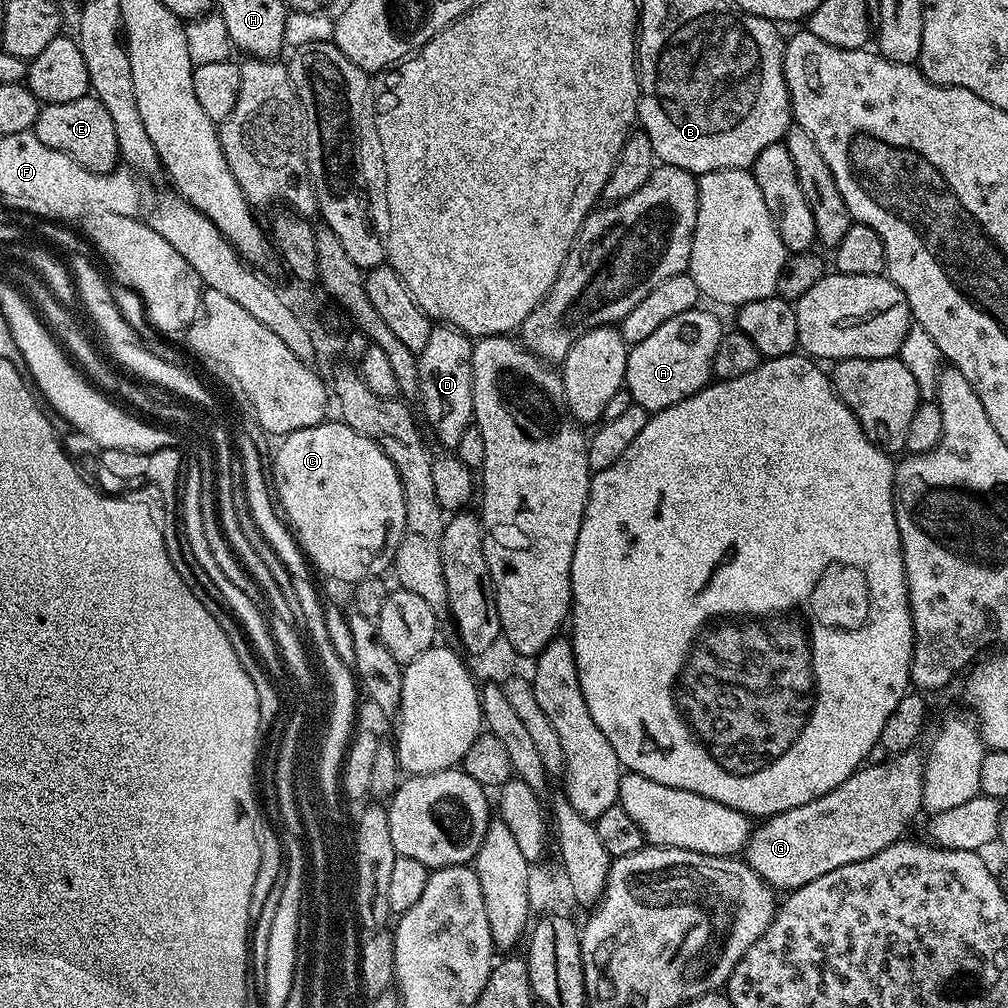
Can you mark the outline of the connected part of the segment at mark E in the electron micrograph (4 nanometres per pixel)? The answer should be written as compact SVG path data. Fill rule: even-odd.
M89 94L74 98L74 102L58 102L41 107L35 126L36 137L46 142L50 150L70 154L74 162L86 166L91 172L112 172L121 163L118 134L114 134L114 122L106 106Z

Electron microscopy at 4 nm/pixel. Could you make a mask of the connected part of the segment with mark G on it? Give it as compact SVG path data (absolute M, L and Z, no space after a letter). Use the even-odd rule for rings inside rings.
M920 750L897 752L883 762L857 768L853 776L834 786L834 790L822 794L822 798L767 817L761 828L760 825L753 827L748 846L742 853L743 859L772 889L791 890L806 886L806 882L814 882L814 878L822 878L822 874L830 874L830 870L838 870L838 866L850 866L850 862L862 862L886 850L886 846L907 833L904 831L911 826L912 819L921 815L925 759L925 753Z

